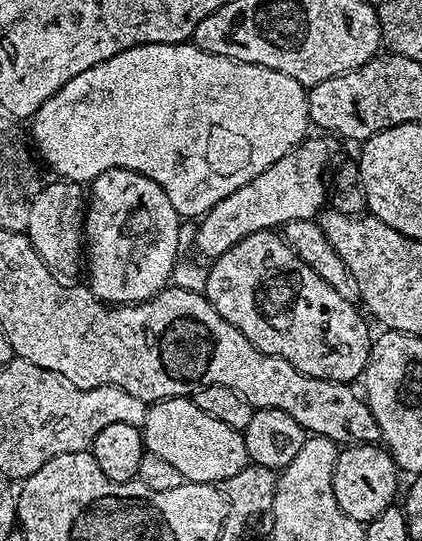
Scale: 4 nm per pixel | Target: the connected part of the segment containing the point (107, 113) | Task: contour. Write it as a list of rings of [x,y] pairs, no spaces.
[[[191,41],[171,42],[170,44],[146,44],[135,46],[129,50],[118,52],[118,56],[110,56],[110,60],[99,62],[94,68],[86,68],[74,80],[70,80],[58,91],[58,112],[68,110],[68,122],[72,128],[72,160],[64,160],[64,171],[59,175],[63,181],[90,184],[102,172],[107,170],[133,170],[158,184],[166,196],[170,196],[170,204],[174,204],[177,214],[184,220],[196,220],[208,213],[230,192],[242,188],[254,176],[258,176],[266,168],[270,168],[282,156],[286,156],[304,141],[310,130],[308,121],[308,91],[294,76],[286,76],[286,72],[274,72],[274,68],[262,68],[258,64],[236,62],[233,58],[211,54],[193,46]]]

